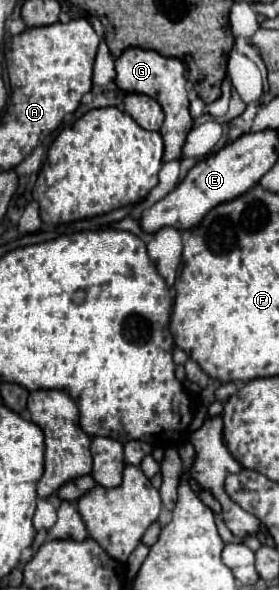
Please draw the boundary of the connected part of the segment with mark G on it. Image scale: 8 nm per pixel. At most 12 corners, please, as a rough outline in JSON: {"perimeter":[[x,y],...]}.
{"perimeter":[[128,48],[116,84],[158,100],[164,162],[180,160],[194,124],[184,64]]}

